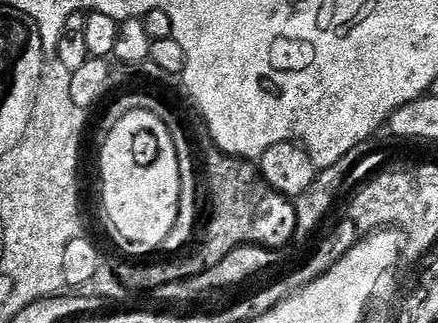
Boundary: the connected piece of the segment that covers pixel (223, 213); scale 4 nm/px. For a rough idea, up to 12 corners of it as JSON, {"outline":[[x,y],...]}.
{"outline":[[211,148],[210,222],[191,274],[241,245],[273,251],[296,205],[253,160]]}

